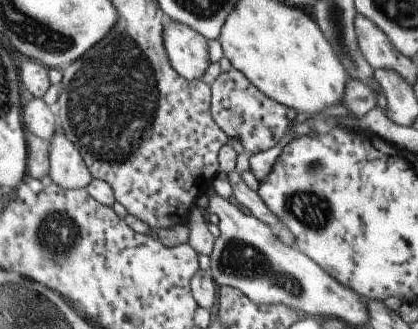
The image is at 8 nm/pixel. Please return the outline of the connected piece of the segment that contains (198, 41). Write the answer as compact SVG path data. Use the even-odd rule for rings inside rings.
M167 17L166 49L177 73L188 81L200 80L210 62L210 41L191 26Z

